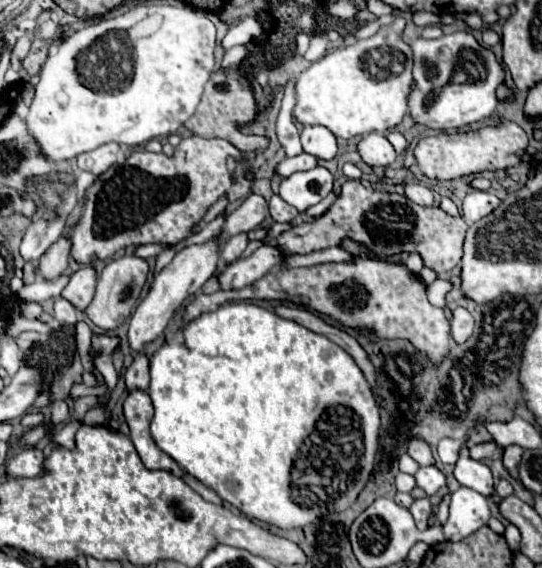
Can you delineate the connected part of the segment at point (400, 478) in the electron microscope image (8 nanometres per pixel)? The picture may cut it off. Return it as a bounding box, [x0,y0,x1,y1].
[396,473,416,493]

